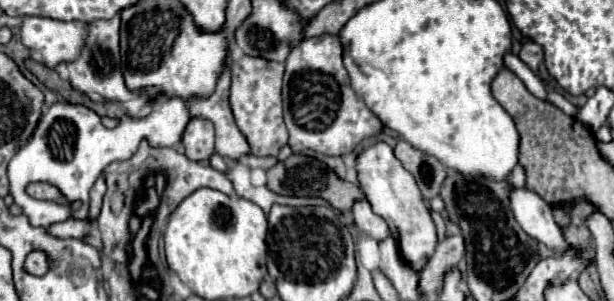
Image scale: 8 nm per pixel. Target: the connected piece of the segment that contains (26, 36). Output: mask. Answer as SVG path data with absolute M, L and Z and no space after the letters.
M24 16L22 22L22 42L24 46L38 50L42 62L50 68L56 68L60 62L78 60L88 38L88 24L56 22L50 18Z

